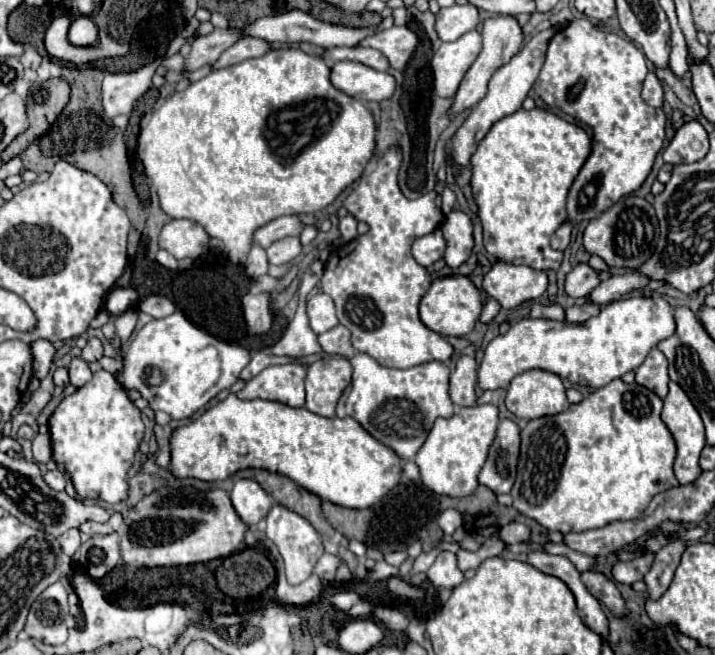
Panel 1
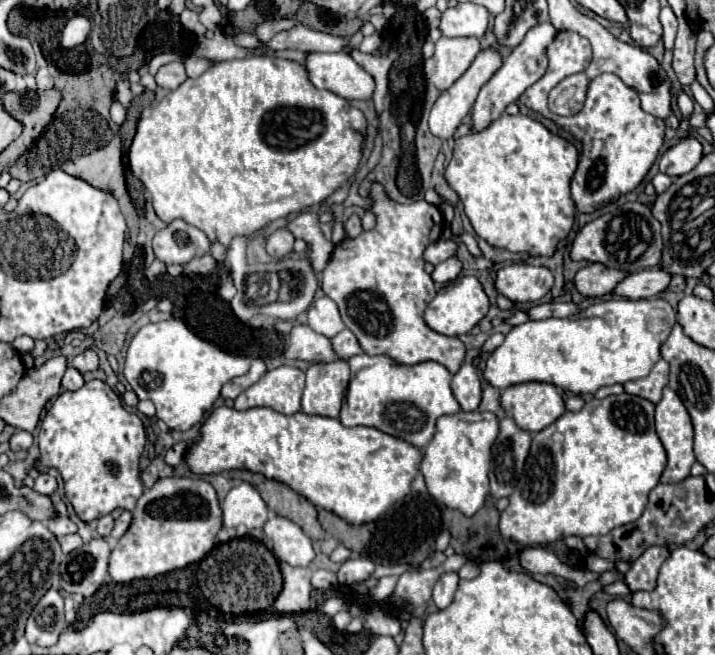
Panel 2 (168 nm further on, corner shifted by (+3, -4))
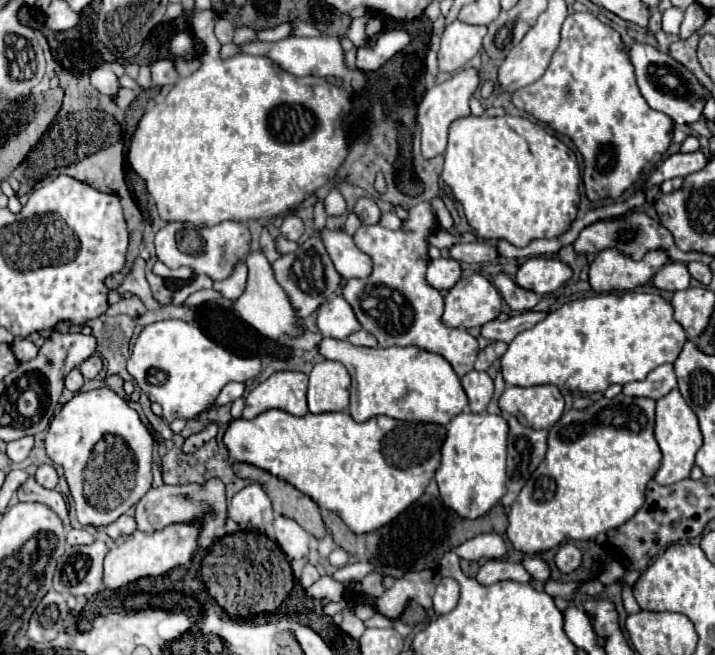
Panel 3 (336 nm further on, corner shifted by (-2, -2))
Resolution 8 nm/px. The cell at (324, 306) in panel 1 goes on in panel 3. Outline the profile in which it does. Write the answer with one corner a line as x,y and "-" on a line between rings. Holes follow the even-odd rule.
333,296
317,310
317,326
323,336
345,340
361,330
351,304
343,296

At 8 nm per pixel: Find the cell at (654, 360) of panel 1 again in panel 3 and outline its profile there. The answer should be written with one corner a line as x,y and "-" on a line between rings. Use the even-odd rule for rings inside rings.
663,364
663,366
655,368
645,380
625,384
623,394
625,396
647,396
647,398
659,400
665,394
669,394
673,388
677,388
673,364

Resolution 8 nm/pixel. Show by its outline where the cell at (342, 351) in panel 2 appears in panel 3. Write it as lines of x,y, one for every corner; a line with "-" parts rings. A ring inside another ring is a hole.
359,330
359,332
351,334
347,340
349,340
351,344
355,344
355,346
369,346
369,348
377,346
377,340
375,340
375,336
373,336
373,334
369,334
367,330

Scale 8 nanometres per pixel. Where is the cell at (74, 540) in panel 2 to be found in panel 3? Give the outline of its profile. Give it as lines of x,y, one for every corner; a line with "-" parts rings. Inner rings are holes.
83,528
67,532
67,544
75,546
75,544
91,544
91,542
93,542
93,536
87,530
83,530

